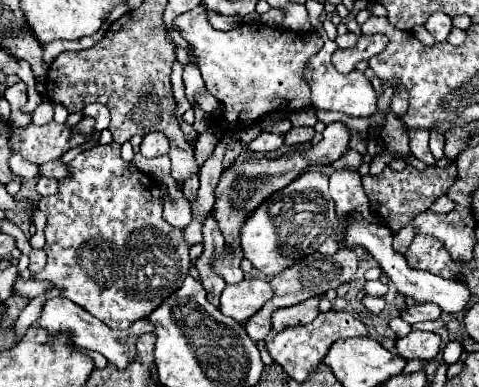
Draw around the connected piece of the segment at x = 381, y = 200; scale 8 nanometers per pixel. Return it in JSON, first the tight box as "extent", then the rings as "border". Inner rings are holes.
{"extent":[361,162,457,234],"border":[[[455,162],[447,164],[445,168],[433,168],[433,166],[429,166],[429,168],[425,168],[423,172],[421,172],[421,170],[415,170],[413,166],[407,166],[403,172],[395,172],[395,170],[391,170],[391,168],[385,168],[379,176],[363,176],[363,178],[361,178],[363,188],[365,188],[365,194],[369,196],[369,200],[371,200],[371,204],[373,204],[373,210],[385,220],[387,228],[389,228],[393,234],[395,234],[397,230],[405,228],[417,214],[429,210],[429,206],[431,206],[439,196],[445,196],[445,194],[449,192],[449,188],[453,186],[455,180],[457,180],[457,164],[455,164]]]}

